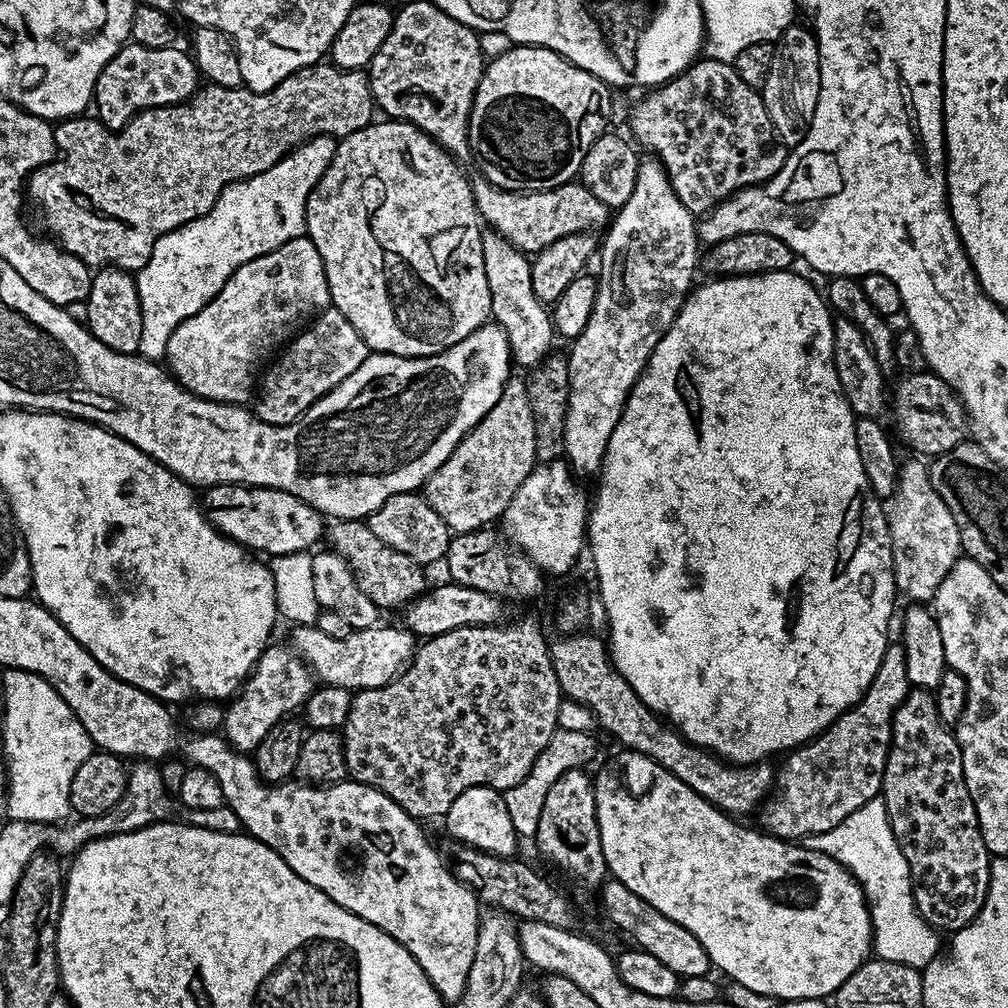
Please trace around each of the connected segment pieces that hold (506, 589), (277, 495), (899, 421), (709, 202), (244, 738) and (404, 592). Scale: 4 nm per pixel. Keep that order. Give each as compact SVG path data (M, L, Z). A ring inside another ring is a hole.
M492 526L479 528L476 532L461 532L449 539L446 557L448 572L452 575L449 577L462 586L490 592L509 601L534 599L544 588L545 573L511 543L507 535L496 533L494 529Z
M213 484L207 489L202 504L212 525L229 540L249 550L257 548L269 557L306 552L326 532L325 517L316 508L302 502L294 494L277 488L254 488L247 484Z
M923 371L906 377L897 386L896 392L894 388L896 428L900 431L901 438L916 451L913 453L935 458L944 452L953 452L959 444L965 443L970 421L968 413L964 411L963 402L952 391L952 387L942 378L938 378L935 372Z
M707 58L697 59L687 72L677 76L674 80L668 81L659 90L649 91L645 96L648 97L645 100L638 101L631 109L630 125L632 124L632 132L646 147L652 148L651 155L658 158L660 163L664 165L665 170L668 171L668 177L674 186L674 194L678 194L678 198L682 198L682 206L686 206L686 210L690 210L693 214L709 212L715 204L719 204L721 200L733 196L736 192L741 192L744 188L752 188L756 184L767 184L770 178L774 178L774 174L778 174L778 170L782 170L786 145L776 134L776 128L772 124L770 114L764 105L764 97L757 89L746 86L746 82L742 82L742 78L738 78L732 64L723 64Z
M273 643L265 648L260 660L248 673L248 679L240 685L235 696L227 701L223 709L223 735L237 752L251 754L258 742L266 738L272 727L280 720L304 705L314 691L314 677L307 664L291 647Z
M336 520L327 529L326 540L329 540L331 551L337 552L352 568L358 586L374 601L377 609L403 609L411 600L418 599L426 591L424 584L425 569L410 554L402 554L402 550L394 550L394 546L386 546L374 530L364 520Z

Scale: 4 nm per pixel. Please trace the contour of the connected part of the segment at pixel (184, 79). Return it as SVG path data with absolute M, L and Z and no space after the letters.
M127 43L106 62L96 83L94 93L95 115L101 124L119 130L136 115L147 108L161 108L167 104L180 104L197 91L196 64L187 51L179 52L176 46L147 48L141 44Z

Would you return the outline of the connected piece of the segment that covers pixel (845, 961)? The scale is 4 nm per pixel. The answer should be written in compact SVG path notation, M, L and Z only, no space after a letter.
M627 750L617 753L617 756L610 757L601 766L600 773L595 773L594 776L596 821L600 831L605 869L610 873L611 879L620 881L622 886L626 886L626 890L630 890L654 910L658 910L658 914L678 922L678 926L688 930L706 950L709 961L715 967L717 964L728 975L729 981L736 981L758 994L775 997L780 1002L819 1000L831 997L842 986L842 982L846 982L846 978L854 974L854 970L864 965L873 951L872 919L868 913L868 901L864 899L864 891L844 865L799 843L780 840L777 836L769 836L755 827L743 828L740 825L743 823L737 822L729 813L720 811L709 800L704 800L697 792L690 790L690 786L686 786L650 757Z

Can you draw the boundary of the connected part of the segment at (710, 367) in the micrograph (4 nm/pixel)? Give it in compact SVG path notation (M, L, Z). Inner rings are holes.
M796 270L787 272L759 272L757 276L726 276L723 278L708 278L705 284L697 283L688 293L688 299L680 308L680 313L674 318L672 328L658 342L654 354L644 367L644 375L637 380L624 412L620 416L618 426L612 437L608 439L608 449L604 455L604 466L599 473L600 493L594 496L594 507L590 512L590 552L596 563L596 580L600 583L600 600L604 603L604 612L608 615L608 654L612 664L630 682L634 694L642 698L642 702L651 712L663 718L675 728L689 744L696 744L711 752L713 756L733 766L747 766L767 761L768 756L787 754L802 744L808 743L818 733L826 731L846 710L855 706L868 693L874 674L878 674L878 666L884 660L884 652L888 649L888 623L892 620L892 607L898 601L896 579L892 573L892 539L888 529L889 517L883 508L881 497L874 494L870 482L866 478L866 470L862 470L862 454L858 454L856 441L856 421L852 407L844 396L844 391L838 378L838 370L834 362L834 316L830 305L820 292L808 280L803 280Z

